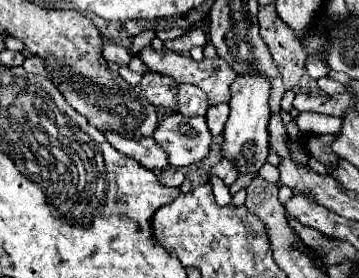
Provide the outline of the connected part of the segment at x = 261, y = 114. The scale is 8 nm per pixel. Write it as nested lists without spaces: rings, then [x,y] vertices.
[[[237,76],[231,84],[231,114],[223,130],[223,146],[221,156],[231,160],[239,174],[255,176],[259,168],[267,162],[269,156],[269,132],[267,124],[271,118],[269,112],[269,80],[265,76]]]

